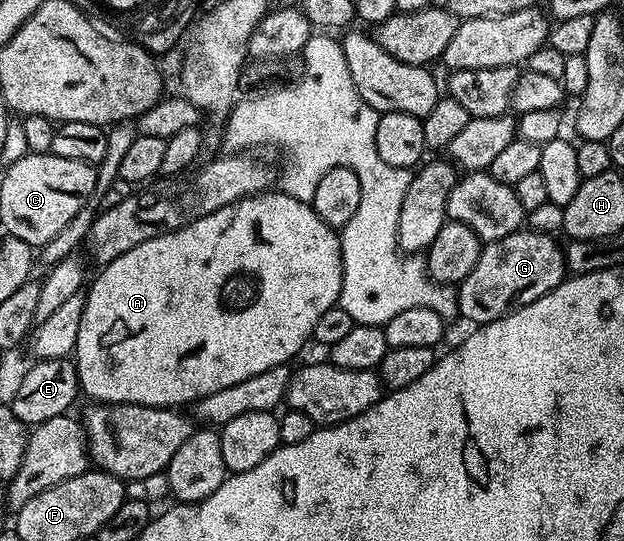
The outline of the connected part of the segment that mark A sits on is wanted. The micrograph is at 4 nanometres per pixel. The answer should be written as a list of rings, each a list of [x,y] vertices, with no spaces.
[[[268,189],[261,192],[260,195],[250,195],[244,199],[238,199],[236,203],[225,205],[221,209],[217,209],[213,213],[209,213],[205,217],[201,217],[197,221],[193,221],[189,225],[185,225],[176,231],[166,231],[164,235],[153,237],[149,241],[141,241],[141,245],[137,245],[133,249],[129,249],[125,253],[121,253],[121,257],[117,257],[110,265],[104,266],[103,271],[95,280],[90,280],[89,286],[85,291],[83,301],[83,312],[81,313],[81,327],[77,329],[77,337],[79,340],[75,342],[73,359],[75,368],[77,369],[77,377],[79,378],[79,389],[84,396],[88,395],[88,400],[97,403],[132,403],[133,405],[145,405],[146,407],[166,407],[168,409],[178,408],[178,403],[187,403],[193,405],[201,397],[209,397],[209,393],[217,393],[217,389],[229,389],[229,385],[237,385],[237,381],[246,381],[249,377],[257,377],[257,373],[265,373],[265,369],[273,369],[282,363],[290,364],[291,358],[302,349],[308,342],[312,342],[314,326],[320,320],[321,315],[329,310],[330,307],[336,306],[339,302],[339,294],[341,293],[341,281],[343,280],[343,250],[341,249],[341,235],[336,228],[325,225],[325,221],[321,221],[321,217],[317,217],[317,213],[311,207],[310,202],[298,199],[295,195],[286,195],[280,189]]]

